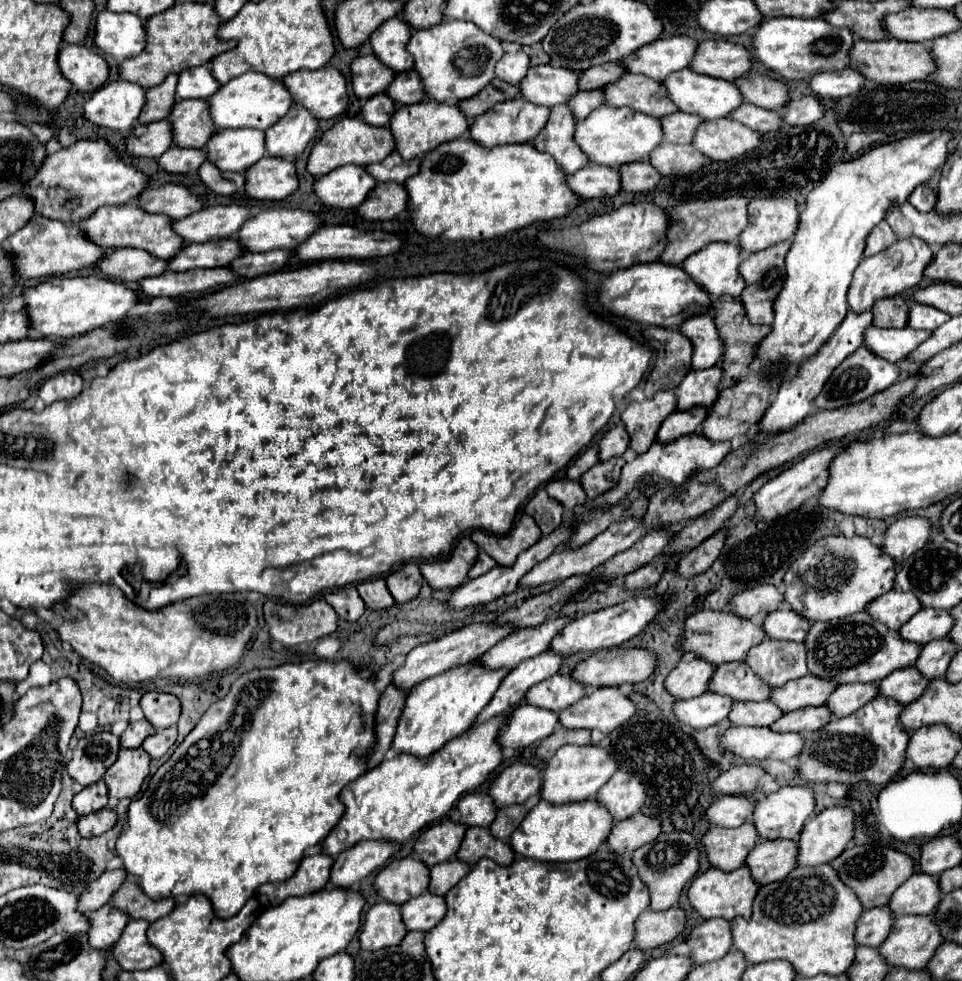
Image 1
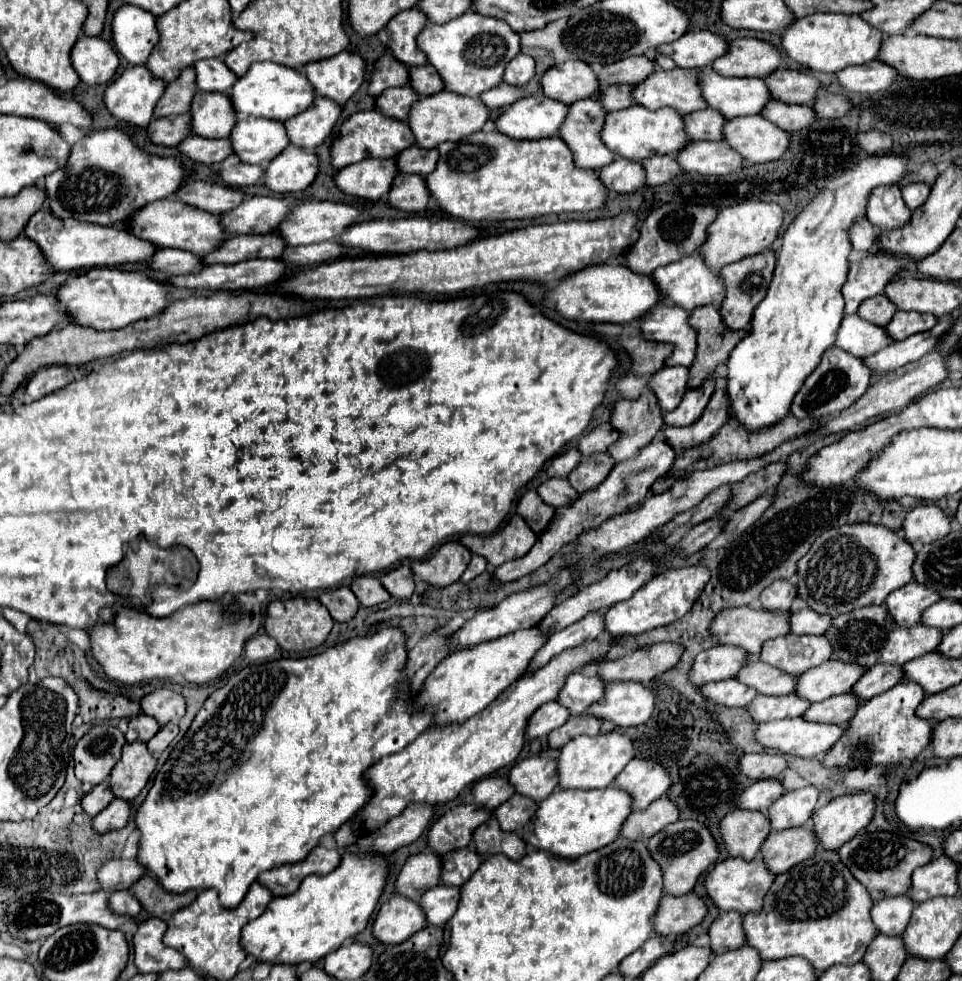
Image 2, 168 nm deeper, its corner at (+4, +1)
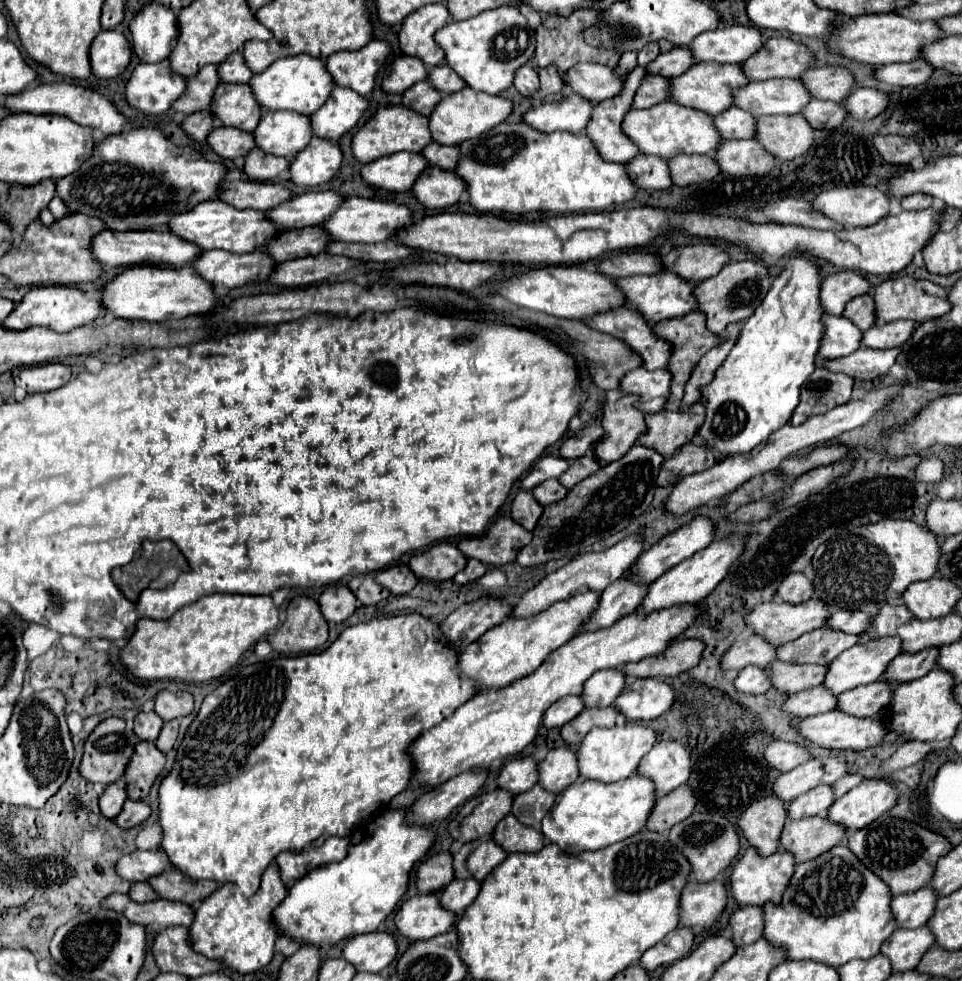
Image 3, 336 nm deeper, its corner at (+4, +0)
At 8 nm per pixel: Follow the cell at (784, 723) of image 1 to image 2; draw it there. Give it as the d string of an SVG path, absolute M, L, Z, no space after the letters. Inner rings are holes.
M843 693L843 695L835 695L831 699L813 703L803 717L811 719L811 721L819 721L819 723L845 725L845 723L849 723L851 717L855 717L855 711L861 705L863 705L863 701L857 695Z

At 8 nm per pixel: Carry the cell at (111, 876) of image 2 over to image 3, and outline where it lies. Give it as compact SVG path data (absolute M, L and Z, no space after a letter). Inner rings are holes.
M161 848L135 850L117 862L117 874L129 882L145 882L151 876L161 874L169 866L169 858Z

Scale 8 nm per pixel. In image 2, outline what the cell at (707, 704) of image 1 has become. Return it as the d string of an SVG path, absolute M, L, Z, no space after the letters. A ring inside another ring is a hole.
M737 677L731 679L723 679L717 683L707 683L703 687L703 695L709 701L715 701L719 705L727 705L727 707L745 707L749 705L759 693L753 687L743 685Z

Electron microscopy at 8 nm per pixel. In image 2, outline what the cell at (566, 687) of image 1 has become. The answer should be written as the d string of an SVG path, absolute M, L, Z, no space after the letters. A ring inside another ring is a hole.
M583 673L569 675L567 683L563 685L563 693L559 693L559 703L569 707L573 715L587 713L589 705L603 699L605 695L605 681L601 677L587 677Z

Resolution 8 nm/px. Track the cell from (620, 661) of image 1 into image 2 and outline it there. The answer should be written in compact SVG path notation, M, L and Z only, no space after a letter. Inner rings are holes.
M655 643L651 647L637 649L619 659L605 659L599 663L599 677L611 681L639 681L649 683L657 675L663 675L675 667L683 655L683 647L677 643Z

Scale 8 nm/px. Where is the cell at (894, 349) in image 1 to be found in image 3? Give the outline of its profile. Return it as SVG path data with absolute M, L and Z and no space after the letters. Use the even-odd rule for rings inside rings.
M827 314L823 316L823 322L825 322L825 334L819 348L821 358L835 360L855 352L861 346L863 340L861 330L855 328L855 324L851 324L851 320L847 320L845 316Z

